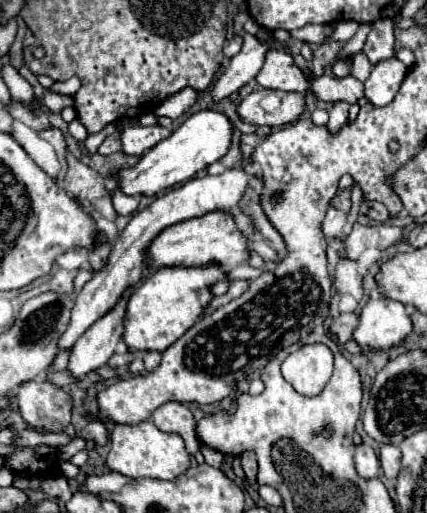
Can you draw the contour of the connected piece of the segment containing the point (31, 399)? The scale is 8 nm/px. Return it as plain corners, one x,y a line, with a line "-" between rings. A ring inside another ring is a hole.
26,382
16,392
20,414
30,428
64,432
70,424
72,400
50,382

